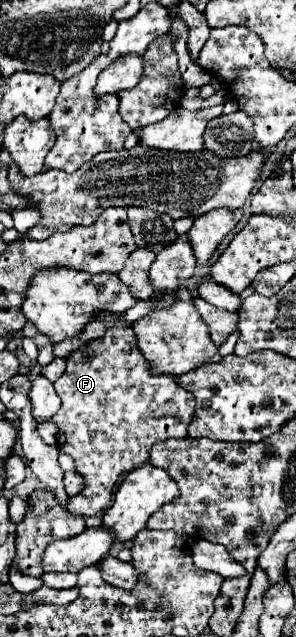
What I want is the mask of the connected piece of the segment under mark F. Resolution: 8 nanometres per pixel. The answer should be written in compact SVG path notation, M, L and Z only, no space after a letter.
M99 311L97 319L107 325L105 335L89 341L83 349L73 351L67 357L65 373L53 383L61 397L61 409L51 419L59 429L57 447L75 459L75 471L85 477L85 489L77 497L71 497L67 505L75 515L95 515L97 511L107 509L117 479L143 465L149 457L149 449L157 441L187 437L187 425L195 409L195 397L177 383L177 375L151 375L151 365L137 345L133 325L127 323L123 315Z

